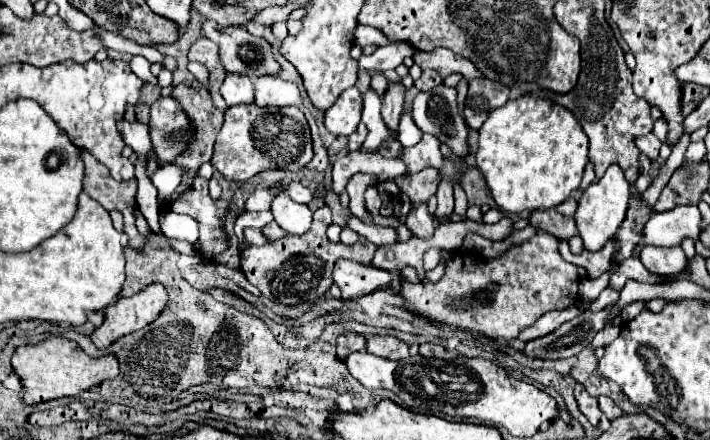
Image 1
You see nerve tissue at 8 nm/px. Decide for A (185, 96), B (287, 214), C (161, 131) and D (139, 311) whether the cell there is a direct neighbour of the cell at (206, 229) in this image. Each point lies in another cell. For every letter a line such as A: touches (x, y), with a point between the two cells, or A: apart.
A: touches (184, 192)
B: apart
C: apart
D: apart

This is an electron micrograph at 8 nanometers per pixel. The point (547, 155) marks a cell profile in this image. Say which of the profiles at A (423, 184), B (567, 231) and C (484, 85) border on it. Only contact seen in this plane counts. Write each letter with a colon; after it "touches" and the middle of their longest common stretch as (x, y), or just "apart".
A: apart
B: touches (541, 209)
C: touches (491, 111)

